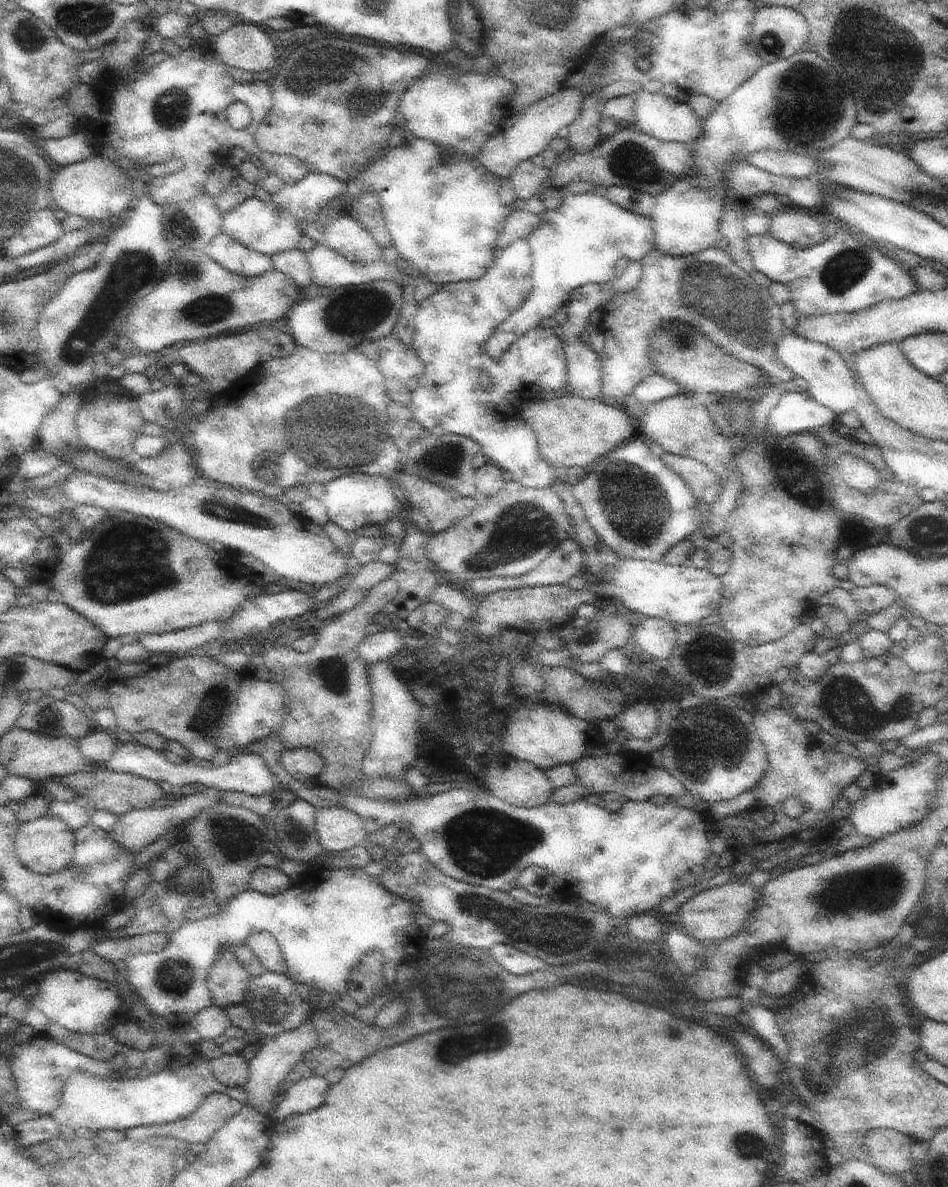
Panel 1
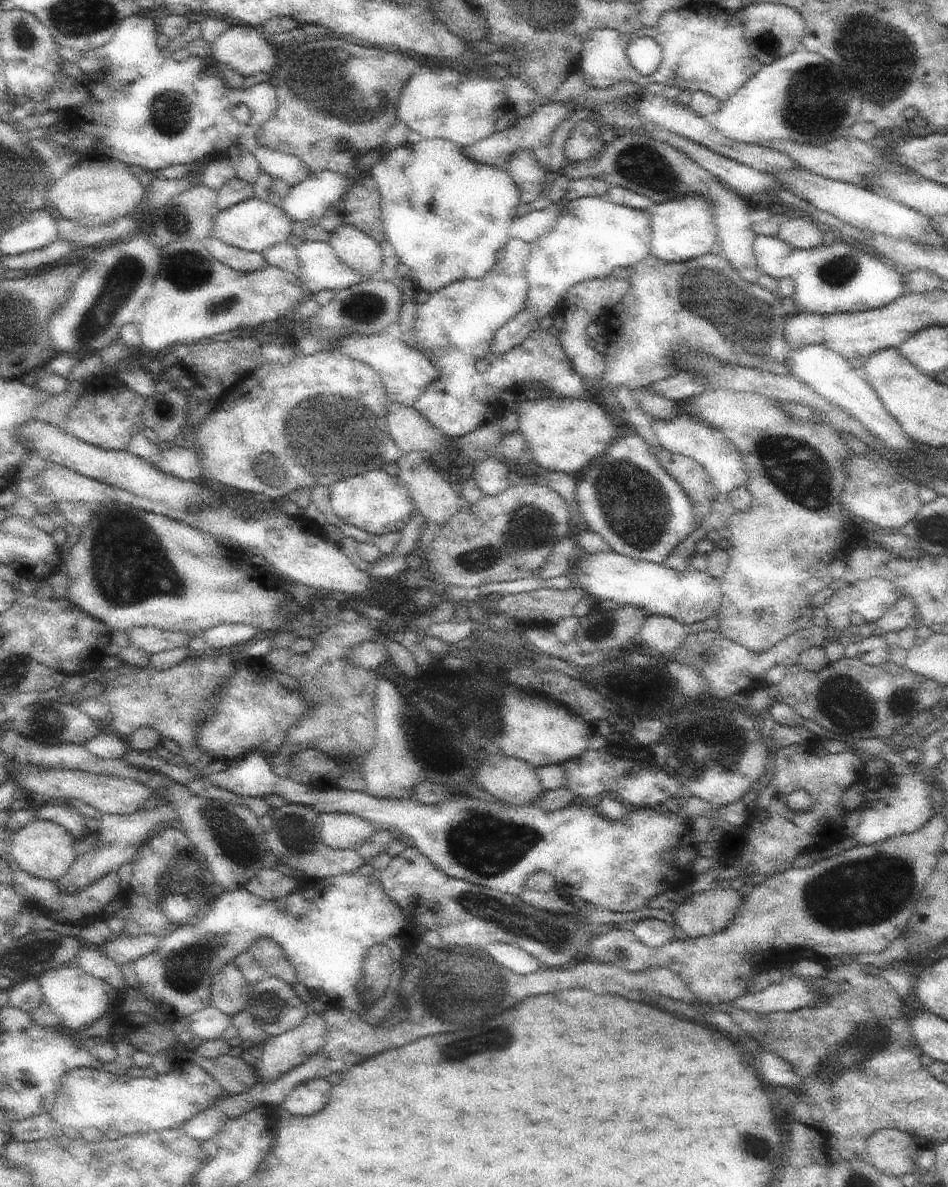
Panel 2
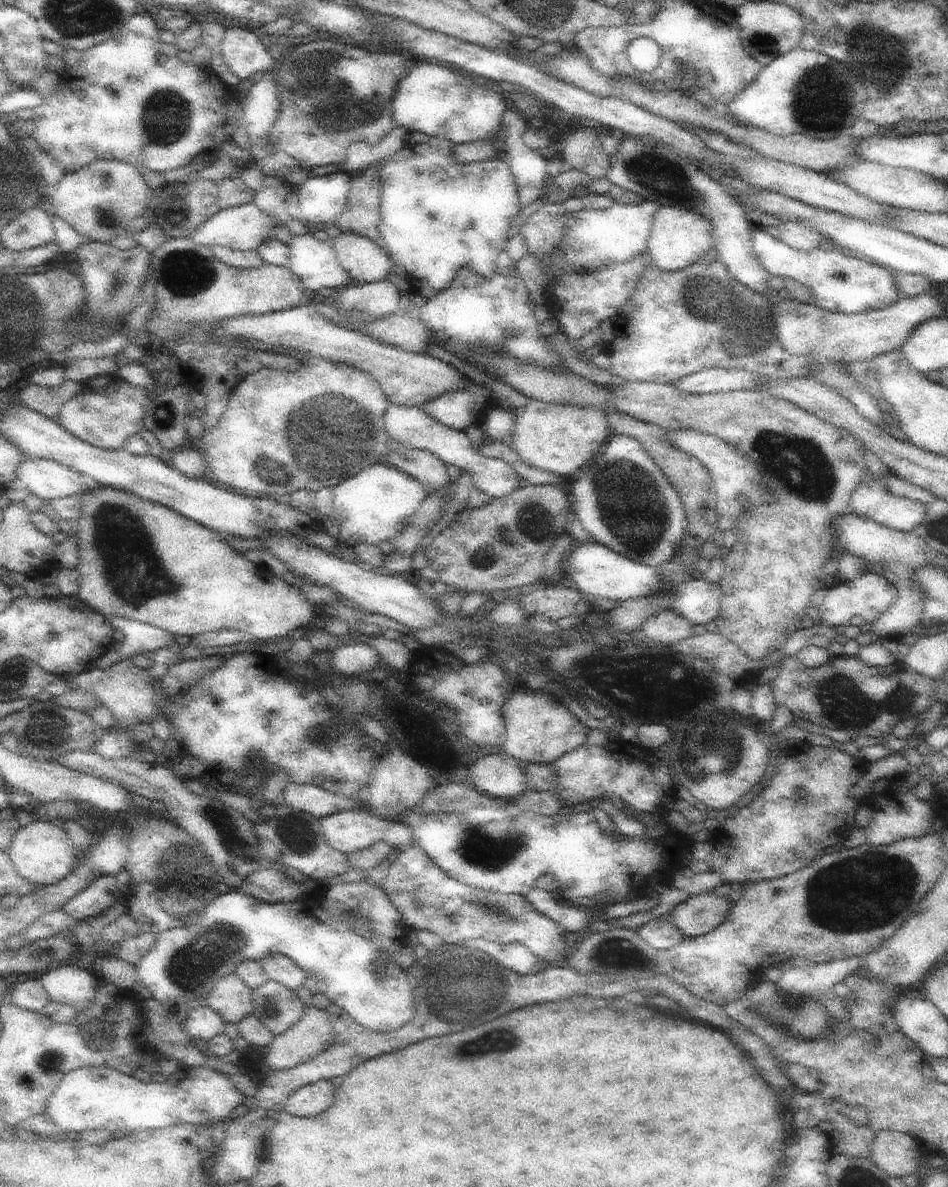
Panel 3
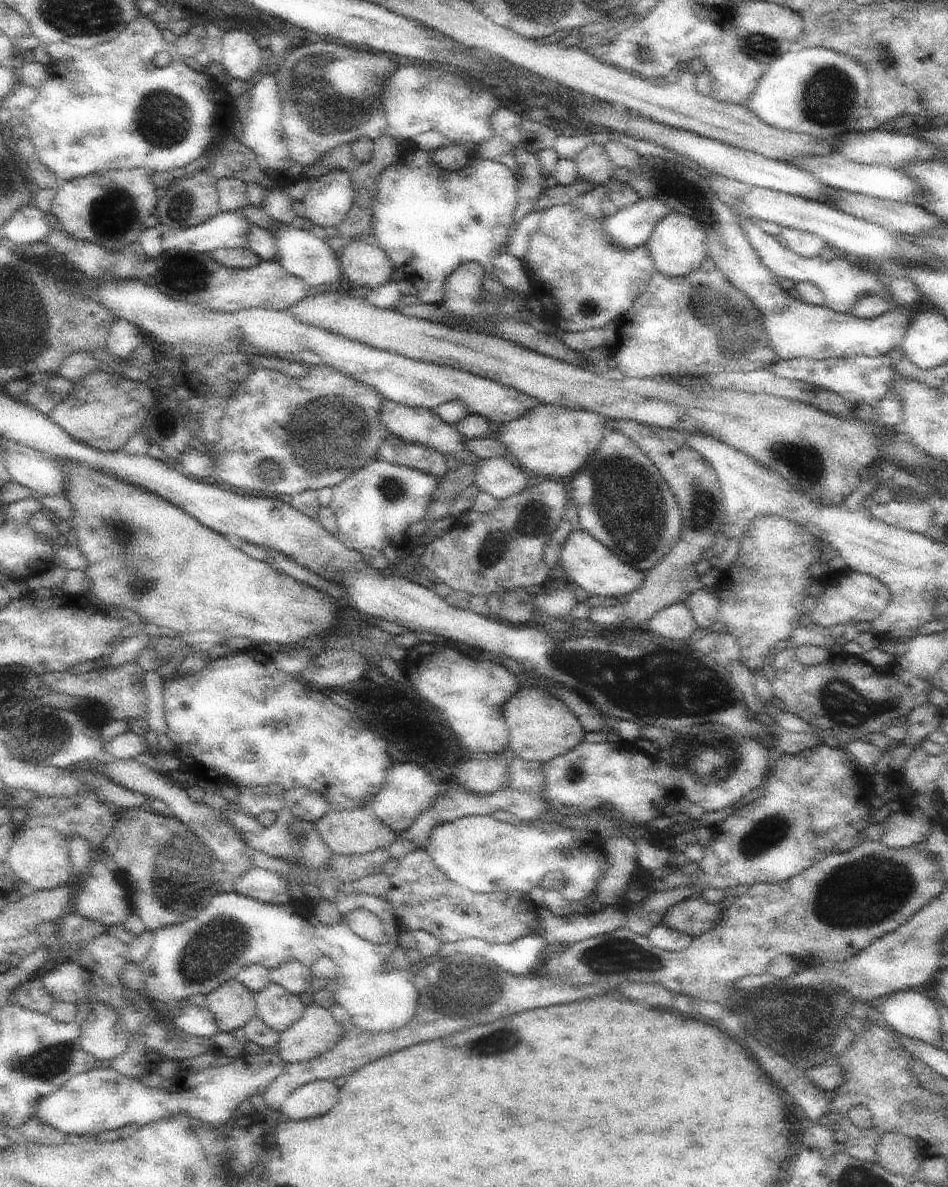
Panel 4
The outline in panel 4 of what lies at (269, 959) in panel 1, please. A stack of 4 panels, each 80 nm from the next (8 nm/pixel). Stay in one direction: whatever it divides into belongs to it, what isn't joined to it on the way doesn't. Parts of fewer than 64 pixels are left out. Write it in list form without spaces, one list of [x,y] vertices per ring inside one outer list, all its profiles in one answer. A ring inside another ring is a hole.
[[[298,961],[281,964],[277,969],[271,969],[270,974],[274,983],[298,996],[302,992],[310,990],[312,986],[313,979],[310,967]]]

